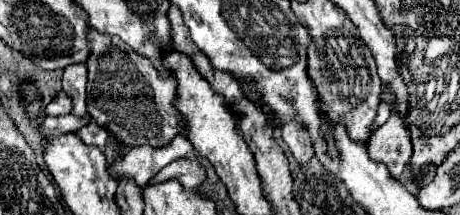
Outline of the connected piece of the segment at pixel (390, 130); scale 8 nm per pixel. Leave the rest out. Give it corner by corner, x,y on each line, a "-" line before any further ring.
383,91
381,101
385,101
391,107
391,117
369,137
369,155
375,161
385,161
389,173
401,179
411,159
411,137
403,125
401,113
395,107
395,95

